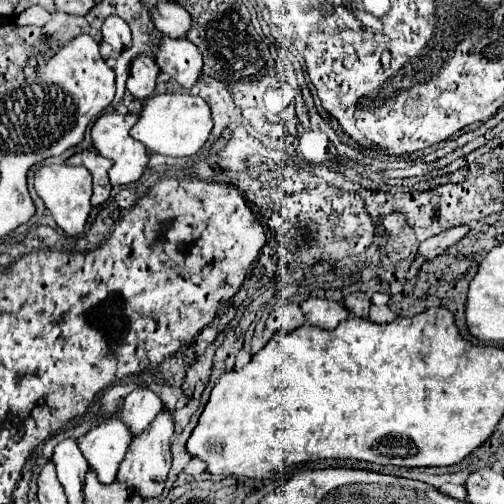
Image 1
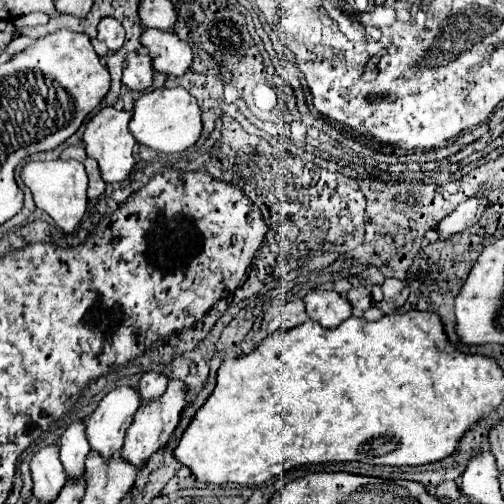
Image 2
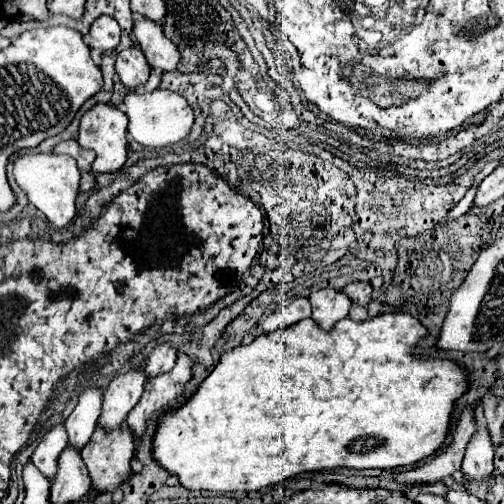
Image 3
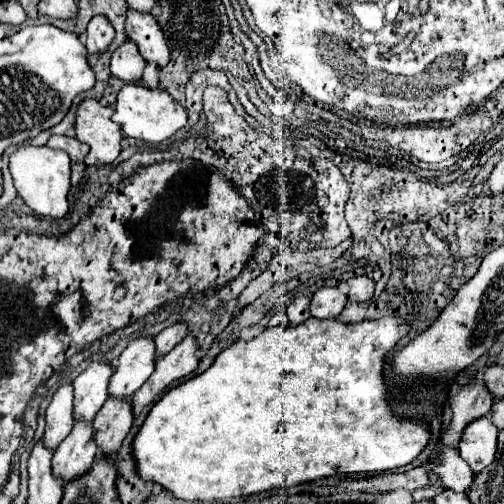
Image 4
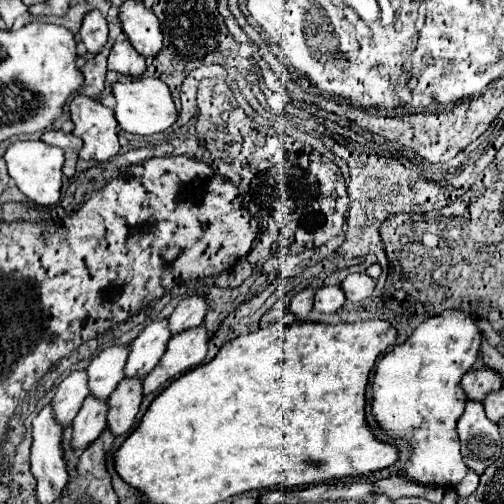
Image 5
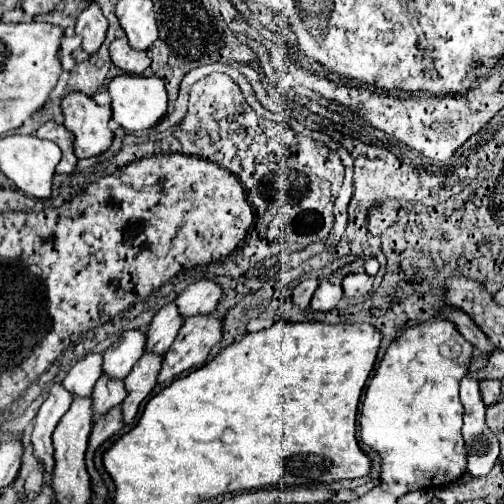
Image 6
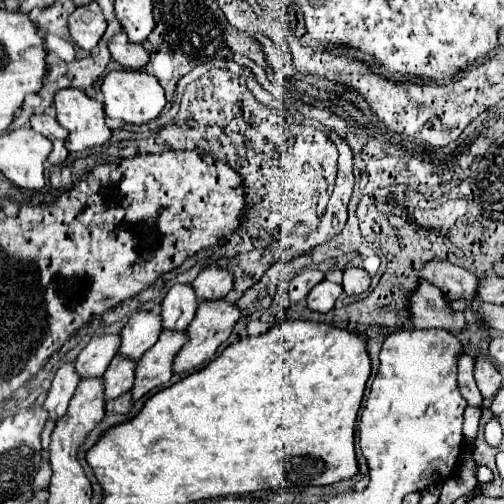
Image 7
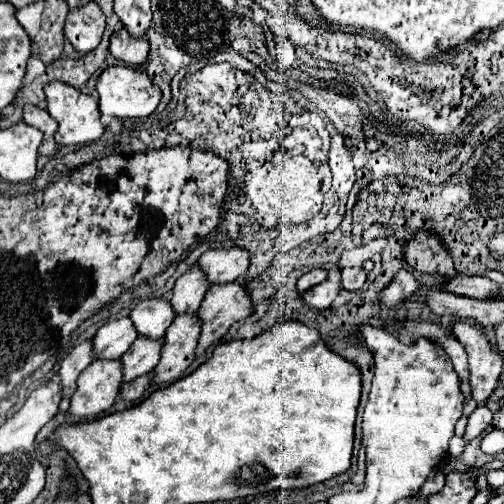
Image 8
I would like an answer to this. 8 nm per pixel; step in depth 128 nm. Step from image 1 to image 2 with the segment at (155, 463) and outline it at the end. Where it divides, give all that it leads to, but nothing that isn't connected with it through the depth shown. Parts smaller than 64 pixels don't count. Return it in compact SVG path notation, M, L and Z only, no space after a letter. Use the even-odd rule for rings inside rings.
M170 378L168 382L168 388L162 396L150 400L150 402L144 402L136 414L134 414L134 420L126 432L126 440L124 440L124 448L122 448L122 456L134 464L136 468L144 462L148 462L148 458L158 452L170 438L172 430L176 428L178 424L178 418L180 418L180 412L182 408L186 406L186 384L178 378Z

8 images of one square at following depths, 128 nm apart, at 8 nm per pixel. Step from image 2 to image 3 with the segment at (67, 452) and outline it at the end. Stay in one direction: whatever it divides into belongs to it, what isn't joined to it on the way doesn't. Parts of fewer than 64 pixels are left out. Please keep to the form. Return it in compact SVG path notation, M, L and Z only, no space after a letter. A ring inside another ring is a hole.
M82 388L76 408L64 422L66 430L68 430L68 442L72 446L82 448L90 440L96 420L100 416L100 408L102 408L102 390L100 388Z

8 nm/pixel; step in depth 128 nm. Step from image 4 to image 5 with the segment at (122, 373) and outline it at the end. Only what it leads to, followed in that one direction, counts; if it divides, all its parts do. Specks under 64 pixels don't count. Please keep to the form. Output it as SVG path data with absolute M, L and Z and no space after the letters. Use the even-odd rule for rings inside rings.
M168 320L150 322L140 336L130 344L130 356L126 364L126 376L146 376L164 356L166 344L172 338Z

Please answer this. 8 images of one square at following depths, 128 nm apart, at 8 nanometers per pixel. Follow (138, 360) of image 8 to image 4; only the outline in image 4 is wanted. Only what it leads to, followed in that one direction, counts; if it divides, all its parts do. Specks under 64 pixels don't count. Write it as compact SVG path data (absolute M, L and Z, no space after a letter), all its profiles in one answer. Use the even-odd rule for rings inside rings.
M76 420L70 436L66 436L58 446L52 458L52 470L64 482L70 482L82 476L86 470L90 470L98 454L98 448L92 436L94 436L92 424L84 424L84 420Z

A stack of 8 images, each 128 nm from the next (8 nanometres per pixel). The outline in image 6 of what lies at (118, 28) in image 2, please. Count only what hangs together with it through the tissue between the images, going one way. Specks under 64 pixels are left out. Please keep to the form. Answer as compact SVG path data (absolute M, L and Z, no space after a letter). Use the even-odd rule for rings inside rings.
M92 2L76 18L76 28L74 30L82 38L82 48L88 54L94 54L106 38L106 28L108 28L108 22L106 22L104 14L100 12L100 6L96 2Z

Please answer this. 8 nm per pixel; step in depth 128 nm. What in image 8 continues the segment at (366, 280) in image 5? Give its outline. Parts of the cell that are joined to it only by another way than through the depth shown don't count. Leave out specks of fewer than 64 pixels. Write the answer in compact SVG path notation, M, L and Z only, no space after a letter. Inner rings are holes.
M342 268L342 288L344 290L360 290L366 282L366 270L364 268Z

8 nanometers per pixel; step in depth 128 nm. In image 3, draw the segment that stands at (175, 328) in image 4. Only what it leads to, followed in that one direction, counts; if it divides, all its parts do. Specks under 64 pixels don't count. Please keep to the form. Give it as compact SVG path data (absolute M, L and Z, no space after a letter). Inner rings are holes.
M170 342L158 344L158 346L152 350L150 358L146 360L146 374L148 374L148 378L154 378L154 376L158 376L158 374L162 374L162 372L172 370L172 366L174 366L174 362L176 362L176 352L178 352L178 350L176 350Z

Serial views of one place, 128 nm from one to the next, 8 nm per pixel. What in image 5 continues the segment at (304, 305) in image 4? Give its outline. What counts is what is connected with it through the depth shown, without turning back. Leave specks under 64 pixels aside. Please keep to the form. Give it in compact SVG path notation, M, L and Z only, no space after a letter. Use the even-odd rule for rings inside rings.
M304 288L302 292L294 294L290 302L292 314L296 314L298 318L306 318L306 314L312 310L312 300L314 300L314 288Z

